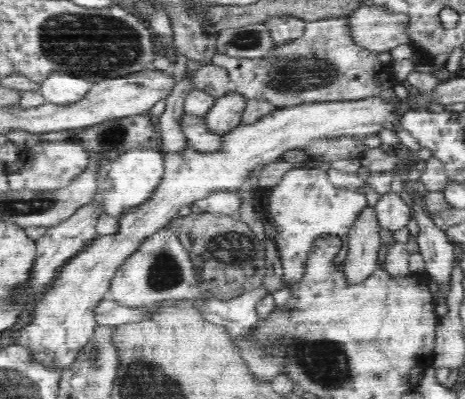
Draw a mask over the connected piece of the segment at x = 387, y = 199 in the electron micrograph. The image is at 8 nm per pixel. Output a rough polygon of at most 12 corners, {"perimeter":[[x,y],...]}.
{"perimeter":[[392,190],[376,206],[385,230],[401,230],[413,212]]}

